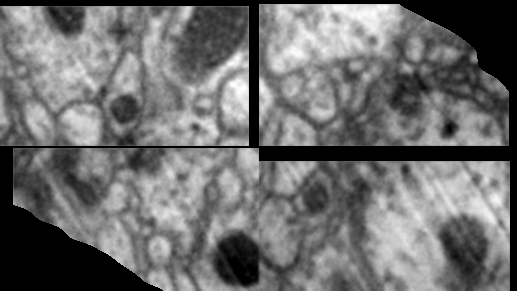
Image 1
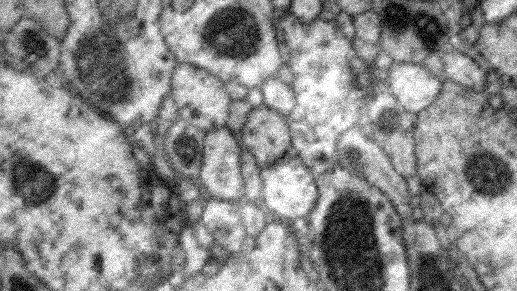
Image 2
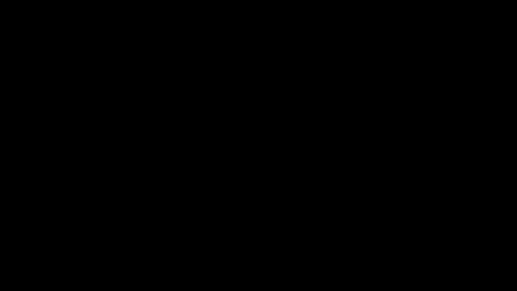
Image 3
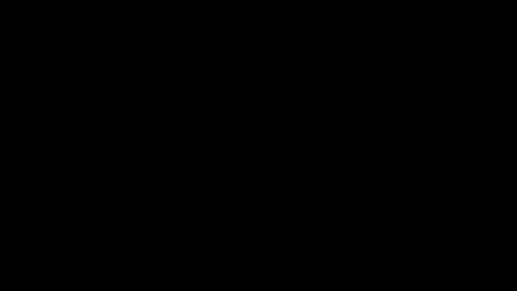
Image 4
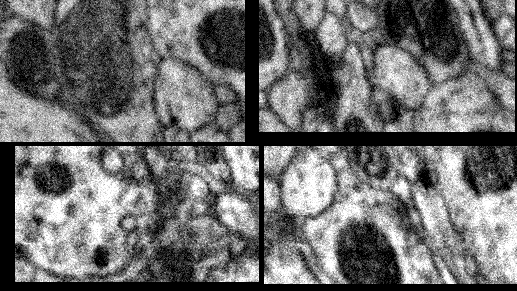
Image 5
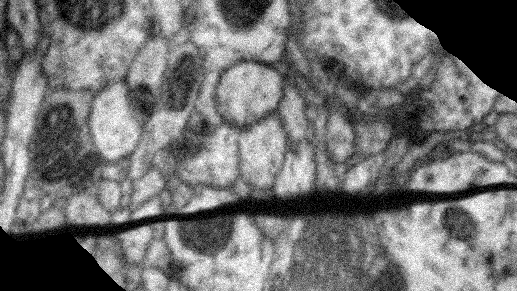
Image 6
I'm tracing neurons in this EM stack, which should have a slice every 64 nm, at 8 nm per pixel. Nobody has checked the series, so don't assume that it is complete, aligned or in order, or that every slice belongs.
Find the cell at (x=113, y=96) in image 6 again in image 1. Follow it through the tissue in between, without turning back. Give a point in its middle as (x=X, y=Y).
(x=81, y=124)

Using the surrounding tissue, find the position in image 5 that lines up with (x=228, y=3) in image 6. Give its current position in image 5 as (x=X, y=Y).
(x=378, y=242)

